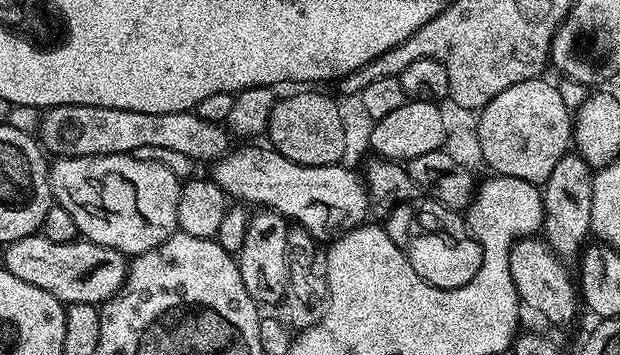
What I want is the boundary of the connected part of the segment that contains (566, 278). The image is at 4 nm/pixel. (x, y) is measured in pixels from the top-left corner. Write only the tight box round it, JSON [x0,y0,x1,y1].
[509,238,581,324]

